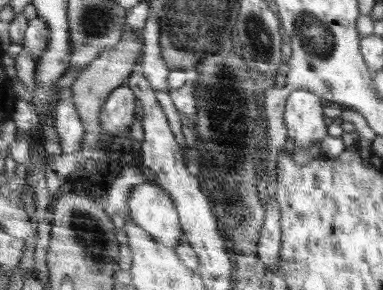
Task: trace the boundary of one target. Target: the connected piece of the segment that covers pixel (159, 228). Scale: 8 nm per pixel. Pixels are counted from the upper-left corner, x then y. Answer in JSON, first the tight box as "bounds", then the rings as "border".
{"bounds":[126,182,182,247],"border":[[[148,182],[137,185],[130,191],[126,205],[134,222],[154,240],[167,247],[178,246],[182,224],[175,201],[164,188]]]}

